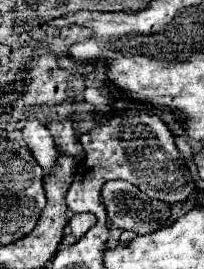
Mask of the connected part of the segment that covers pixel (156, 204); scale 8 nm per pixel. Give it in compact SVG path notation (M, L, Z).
M125 180L105 182L101 194L107 206L109 222L121 230L151 234L169 224L169 204L149 198L147 194L139 192L137 186Z

